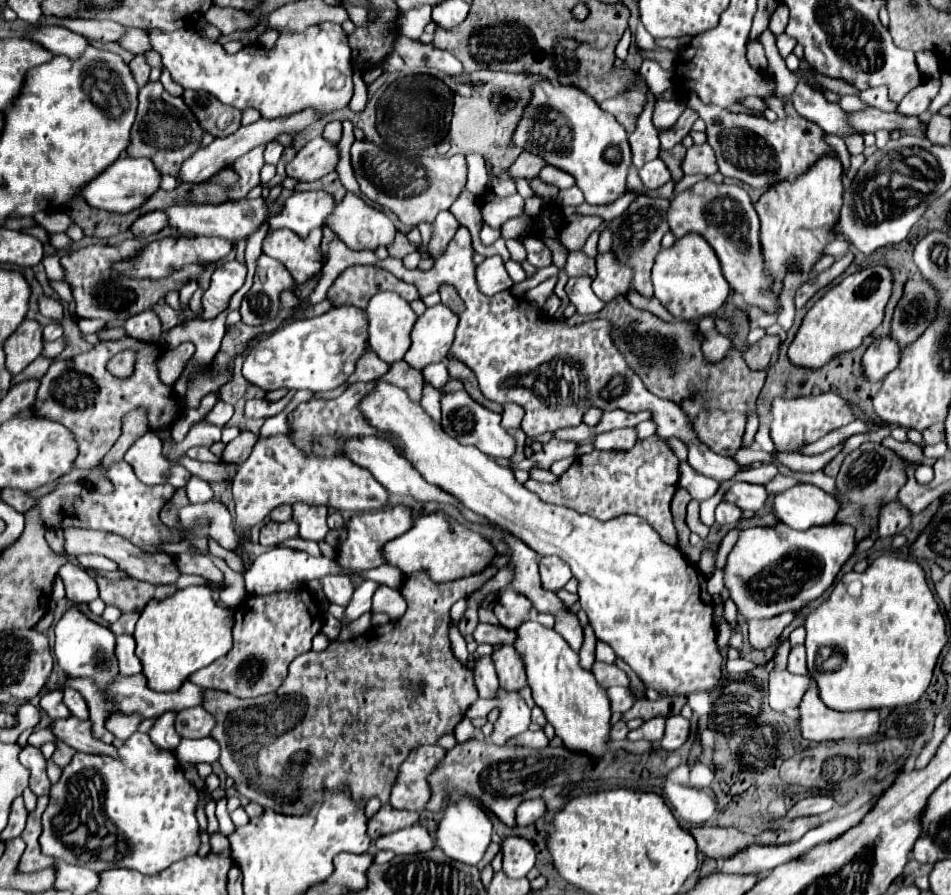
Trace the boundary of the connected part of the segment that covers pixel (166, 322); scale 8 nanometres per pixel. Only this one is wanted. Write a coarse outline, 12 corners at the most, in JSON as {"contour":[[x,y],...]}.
{"contour":[[166,304],[152,310],[160,316],[162,328],[180,324],[176,312]]}

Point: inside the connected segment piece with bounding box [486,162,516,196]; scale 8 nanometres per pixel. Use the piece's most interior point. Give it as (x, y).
(507, 188)

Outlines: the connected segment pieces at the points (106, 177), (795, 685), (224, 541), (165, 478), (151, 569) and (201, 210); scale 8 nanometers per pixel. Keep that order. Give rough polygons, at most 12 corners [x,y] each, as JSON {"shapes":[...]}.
{"shapes":[[[120,158],[80,196],[128,214],[158,192],[150,158]],[[770,672],[768,702],[776,712],[798,710],[810,676]],[[222,502],[180,510],[180,524],[196,536],[216,538],[226,550],[240,546]],[[154,432],[140,436],[126,452],[146,484],[172,482],[174,466],[162,456]],[[66,528],[70,556],[104,554],[122,572],[176,584],[170,554],[144,552],[118,534]],[[226,200],[218,206],[172,206],[182,234],[246,240],[280,200]]]}

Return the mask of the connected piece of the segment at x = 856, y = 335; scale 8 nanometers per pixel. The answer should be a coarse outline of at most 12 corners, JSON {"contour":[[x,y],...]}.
{"contour":[[874,266],[832,286],[788,346],[818,370],[882,322],[892,274]]}

